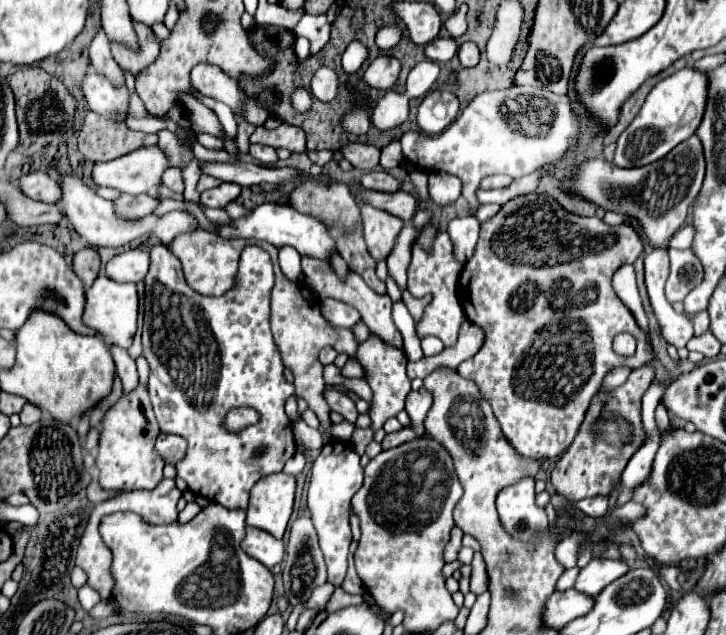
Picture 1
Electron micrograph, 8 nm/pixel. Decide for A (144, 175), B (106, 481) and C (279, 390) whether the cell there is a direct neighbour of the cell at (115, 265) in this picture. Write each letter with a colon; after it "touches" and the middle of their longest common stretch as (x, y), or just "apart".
A: apart
B: apart
C: touches (149, 265)

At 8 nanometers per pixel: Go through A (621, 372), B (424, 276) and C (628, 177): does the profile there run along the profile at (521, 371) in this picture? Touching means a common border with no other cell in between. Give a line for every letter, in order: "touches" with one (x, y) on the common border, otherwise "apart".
A: touches (611, 369)
B: touches (458, 294)
C: touches (642, 236)

